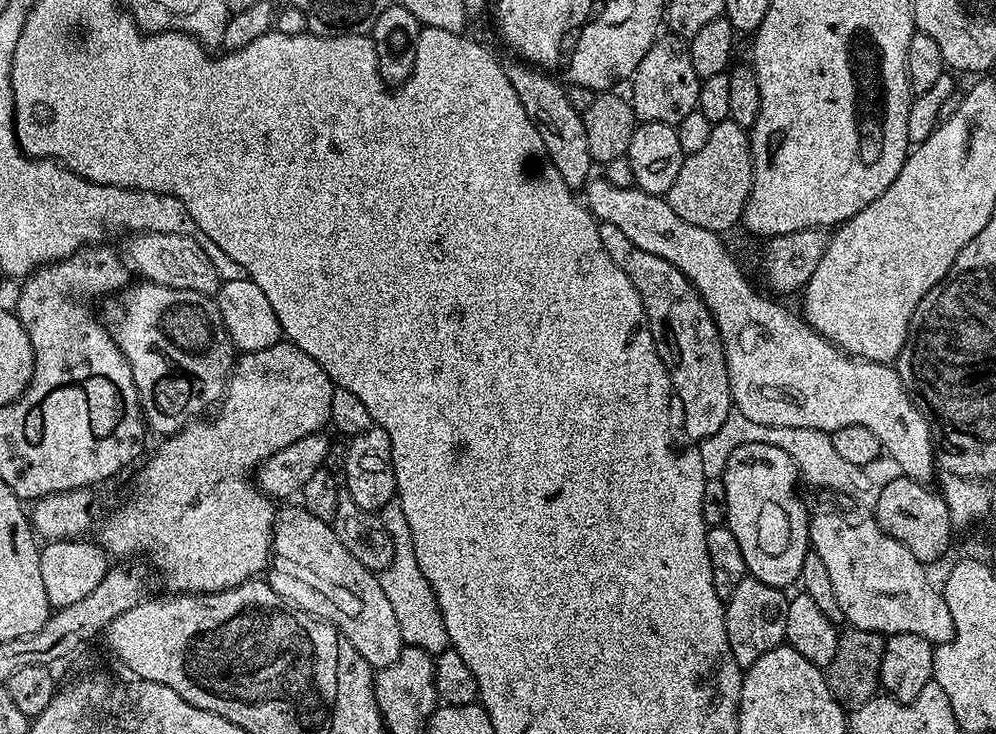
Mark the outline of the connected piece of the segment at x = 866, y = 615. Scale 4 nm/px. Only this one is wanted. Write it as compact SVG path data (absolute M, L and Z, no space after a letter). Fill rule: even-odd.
M824 508L821 512L813 511L810 516L808 526L808 538L810 541L811 551L818 554L818 558L822 558L822 563L826 566L826 570L830 573L830 582L834 585L834 594L838 598L838 606L842 610L845 621L853 628L861 628L862 630L870 630L878 632L885 637L894 634L918 634L922 638L926 638L933 644L944 644L947 640L951 640L954 633L952 631L952 619L950 618L950 610L946 606L941 589L936 588L928 581L929 569L920 563L918 558L914 558L914 554L910 554L910 550L906 550L906 546L902 546L902 542L898 542L890 534L886 534L886 530L882 530L882 526L878 526L875 515L871 511L859 512L856 508Z

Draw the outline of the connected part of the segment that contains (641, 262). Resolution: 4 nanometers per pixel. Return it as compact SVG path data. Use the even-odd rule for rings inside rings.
M600 224L600 237L606 254L614 258L614 266L634 282L634 290L638 290L642 298L656 349L666 366L675 399L682 411L683 431L685 428L696 442L710 438L710 434L718 434L734 405L722 338L710 310L682 270L666 262L666 258L658 258L658 254L646 254L646 250L634 246L618 226Z

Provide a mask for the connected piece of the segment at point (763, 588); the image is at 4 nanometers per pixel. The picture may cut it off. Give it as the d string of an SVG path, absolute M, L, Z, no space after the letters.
M750 575L738 582L734 594L730 594L724 605L724 621L726 638L730 638L730 650L734 650L734 662L738 662L741 670L754 666L754 662L758 662L766 650L774 650L785 643L788 602L785 589L766 586L766 582L758 582Z

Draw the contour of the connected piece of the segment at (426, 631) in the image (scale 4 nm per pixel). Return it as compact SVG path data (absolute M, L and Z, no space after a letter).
M392 499L385 508L380 509L378 515L382 526L386 526L394 542L394 562L390 562L390 566L386 566L386 570L379 573L380 585L386 598L390 598L390 606L394 610L394 618L398 618L398 630L402 630L404 643L431 654L444 652L450 647L446 626L442 622L434 590L430 582L426 582L426 574L422 574L418 558L414 558L414 538L410 534L410 522L406 522L406 514L399 500Z

